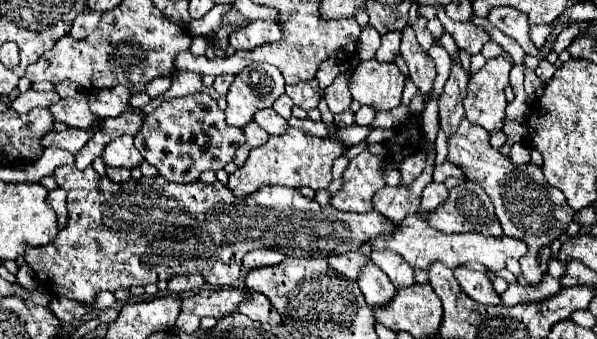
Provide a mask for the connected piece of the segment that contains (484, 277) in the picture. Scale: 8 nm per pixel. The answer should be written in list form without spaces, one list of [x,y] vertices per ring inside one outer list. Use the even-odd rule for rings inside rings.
[[[457,268],[455,270],[455,278],[461,284],[463,292],[467,296],[471,296],[475,302],[479,302],[479,304],[493,304],[493,306],[503,304],[501,296],[493,288],[493,282],[491,282],[489,274],[473,272],[473,270],[467,270],[467,268]]]

